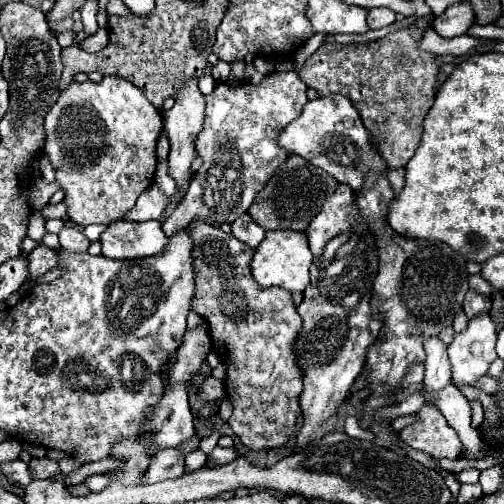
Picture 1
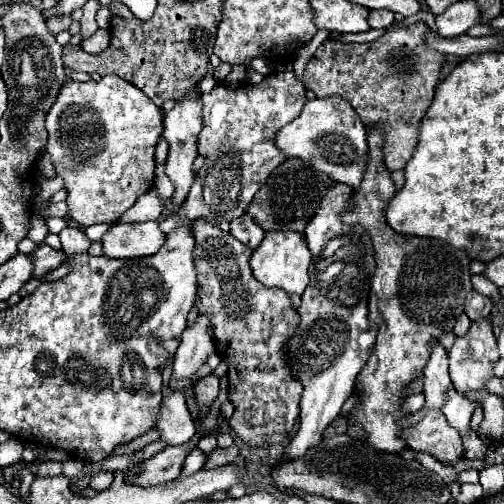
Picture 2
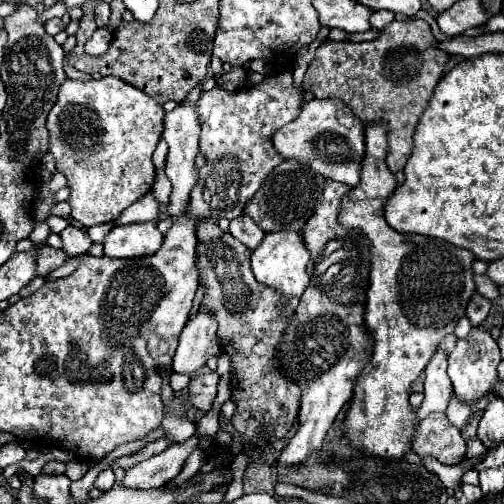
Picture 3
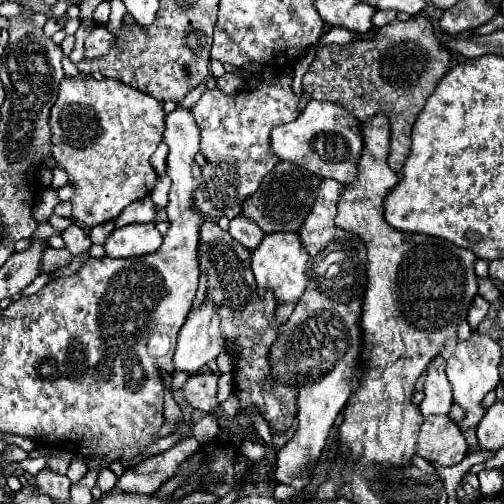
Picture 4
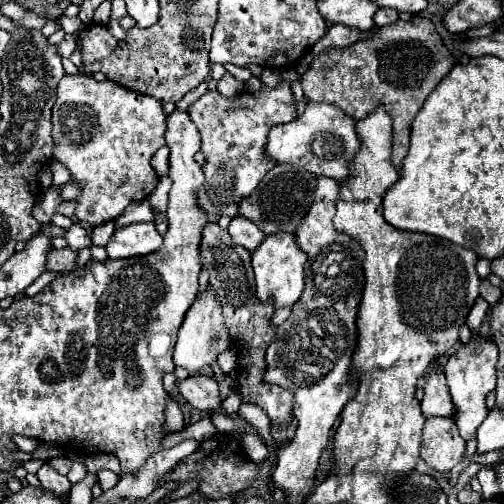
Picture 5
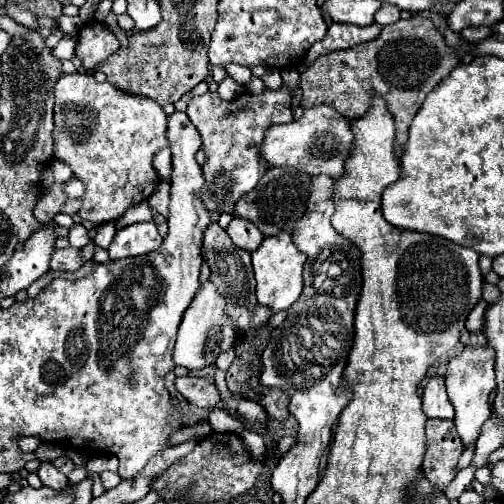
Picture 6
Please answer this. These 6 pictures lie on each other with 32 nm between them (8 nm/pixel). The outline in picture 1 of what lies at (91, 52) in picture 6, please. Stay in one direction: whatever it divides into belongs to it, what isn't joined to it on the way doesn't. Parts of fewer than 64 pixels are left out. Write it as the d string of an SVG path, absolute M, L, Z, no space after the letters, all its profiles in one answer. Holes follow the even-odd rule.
M98 28L94 34L86 36L78 46L84 52L100 52L106 44L108 44L108 30L106 28Z

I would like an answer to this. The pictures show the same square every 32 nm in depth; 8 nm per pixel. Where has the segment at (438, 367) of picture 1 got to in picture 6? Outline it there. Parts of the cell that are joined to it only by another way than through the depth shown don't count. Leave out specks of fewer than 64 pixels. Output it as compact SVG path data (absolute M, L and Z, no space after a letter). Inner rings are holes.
M444 376L428 378L428 384L424 386L424 396L422 396L422 410L428 418L446 418L446 420L454 418L454 408L446 394Z

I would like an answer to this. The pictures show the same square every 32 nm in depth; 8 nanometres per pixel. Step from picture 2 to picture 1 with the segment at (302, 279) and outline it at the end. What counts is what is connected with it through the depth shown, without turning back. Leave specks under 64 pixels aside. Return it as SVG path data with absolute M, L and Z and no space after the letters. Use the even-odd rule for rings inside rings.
M272 230L266 232L266 238L256 248L250 266L260 286L280 286L288 292L304 292L304 288L310 284L310 276L308 276L310 264L312 264L312 252L308 248L308 238L304 232Z

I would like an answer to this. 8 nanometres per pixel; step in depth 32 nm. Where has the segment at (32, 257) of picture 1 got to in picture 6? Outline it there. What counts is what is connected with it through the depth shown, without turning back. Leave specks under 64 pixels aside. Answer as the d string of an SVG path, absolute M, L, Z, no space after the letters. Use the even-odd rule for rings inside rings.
M64 248L64 250L54 250L50 258L50 270L64 270L64 272L74 272L82 266L82 256L80 250L76 248Z

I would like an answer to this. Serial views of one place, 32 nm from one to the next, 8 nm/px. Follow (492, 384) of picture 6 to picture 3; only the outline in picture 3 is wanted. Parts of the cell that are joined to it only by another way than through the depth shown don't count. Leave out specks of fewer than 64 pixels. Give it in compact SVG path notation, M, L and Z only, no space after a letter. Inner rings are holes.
M472 326L470 336L464 340L458 340L454 350L448 356L448 376L454 386L454 394L460 400L466 400L468 404L474 404L480 400L492 386L492 382L498 378L496 376L496 366L500 362L500 350L492 334L484 326Z

